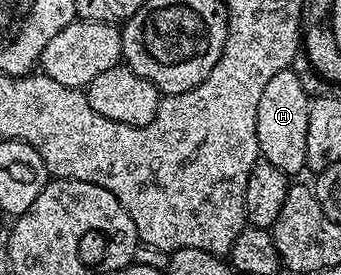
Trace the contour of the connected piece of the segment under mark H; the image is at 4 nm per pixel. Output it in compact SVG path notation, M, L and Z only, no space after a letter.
M288 68L277 72L277 76L265 84L261 104L257 104L257 140L262 161L273 164L288 176L304 173L307 165L307 133L312 104L302 80L293 71Z

